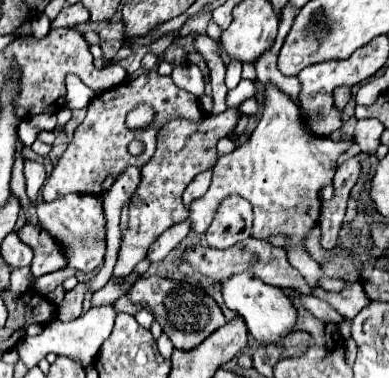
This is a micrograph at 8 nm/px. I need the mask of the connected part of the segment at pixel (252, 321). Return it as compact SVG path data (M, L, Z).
M245 271L245 273L233 275L231 279L223 281L223 289L221 291L223 291L223 297L225 297L225 305L245 319L249 333L259 343L263 343L263 345L281 343L287 335L295 333L295 323L297 323L299 311L291 303L291 299L285 293L281 293L279 287L267 285L261 279L257 279L253 273Z

